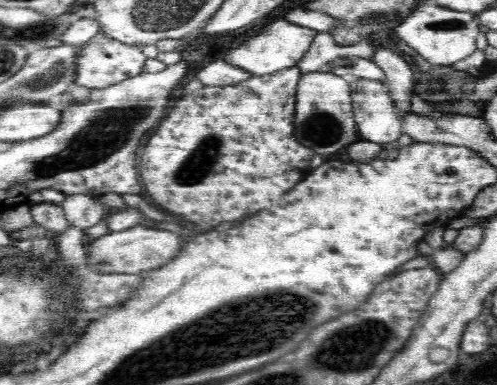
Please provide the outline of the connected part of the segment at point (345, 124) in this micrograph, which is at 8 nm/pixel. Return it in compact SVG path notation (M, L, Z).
M310 71L300 76L294 122L295 139L310 146L316 155L325 158L361 139L354 121L349 83L342 76L334 75L332 72Z

